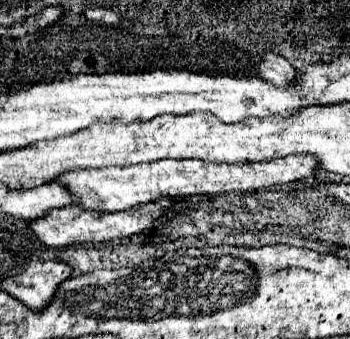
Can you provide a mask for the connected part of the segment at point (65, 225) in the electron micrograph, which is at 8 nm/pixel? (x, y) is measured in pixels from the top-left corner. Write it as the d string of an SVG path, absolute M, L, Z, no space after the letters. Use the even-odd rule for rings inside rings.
M161 201L155 203L145 203L139 205L137 209L127 209L119 213L105 213L105 211L89 211L83 209L81 205L71 205L63 209L53 209L45 217L35 219L31 223L31 229L37 233L37 239L43 245L49 247L65 247L73 243L101 243L101 241L111 241L111 239L123 239L133 233L141 233L153 225L155 219L159 219L165 213L165 205Z

